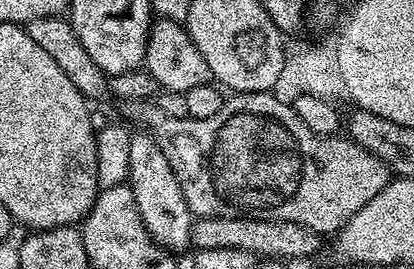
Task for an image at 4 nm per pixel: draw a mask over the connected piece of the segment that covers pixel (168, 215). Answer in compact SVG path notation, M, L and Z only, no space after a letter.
M136 133L132 136L128 171L128 179L136 198L138 213L146 229L154 237L154 241L161 247L173 253L189 250L194 216L186 205L186 197L178 185L178 177L174 177L174 169L170 169L170 161L166 161L166 153L162 153L162 149L151 134L140 134L144 135Z

